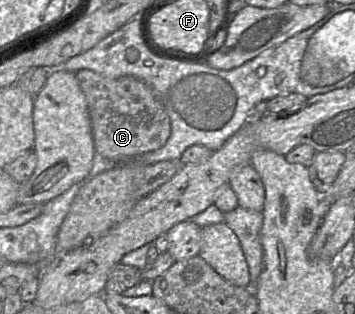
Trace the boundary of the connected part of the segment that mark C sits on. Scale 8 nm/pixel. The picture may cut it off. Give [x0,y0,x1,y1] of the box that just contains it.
[76,69,171,163]

